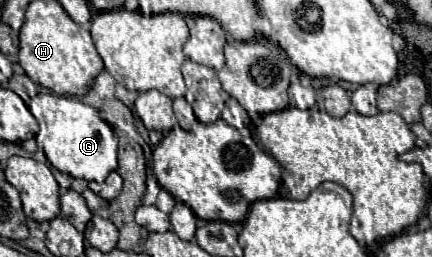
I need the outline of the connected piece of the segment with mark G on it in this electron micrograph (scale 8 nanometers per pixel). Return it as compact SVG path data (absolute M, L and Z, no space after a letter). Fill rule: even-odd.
M39 93L28 106L39 131L35 135L37 147L46 153L46 159L70 177L102 183L112 171L118 169L118 139L112 127L100 119L98 111L80 99L62 97L54 93Z

